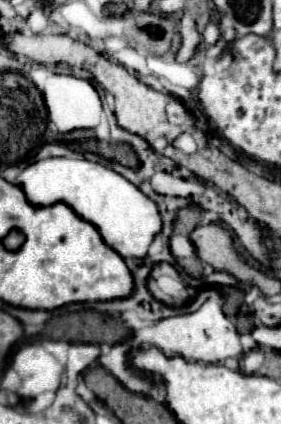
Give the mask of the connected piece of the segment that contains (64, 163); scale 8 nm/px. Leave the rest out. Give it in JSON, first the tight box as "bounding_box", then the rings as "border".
{"bounding_box":[17,143,161,257],"border":[[[61,143],[44,144],[17,177],[17,185],[31,205],[69,205],[81,219],[95,225],[103,241],[121,257],[145,257],[153,237],[161,231],[161,215],[155,201],[113,169],[87,159],[75,159],[75,152]]]}

